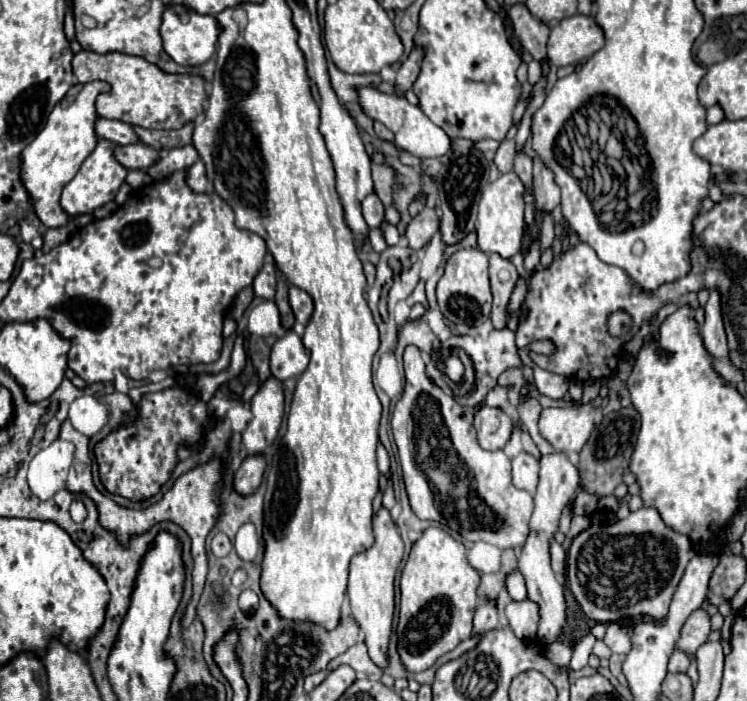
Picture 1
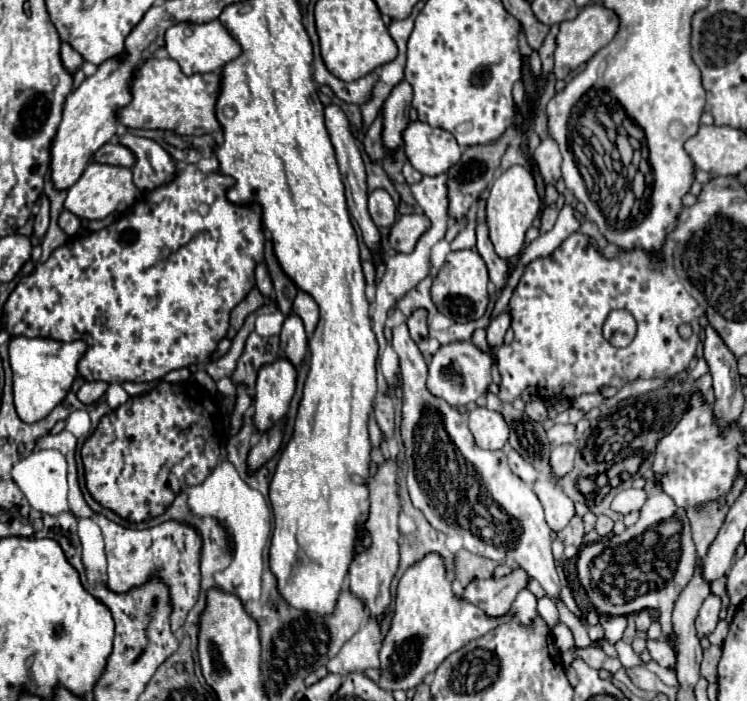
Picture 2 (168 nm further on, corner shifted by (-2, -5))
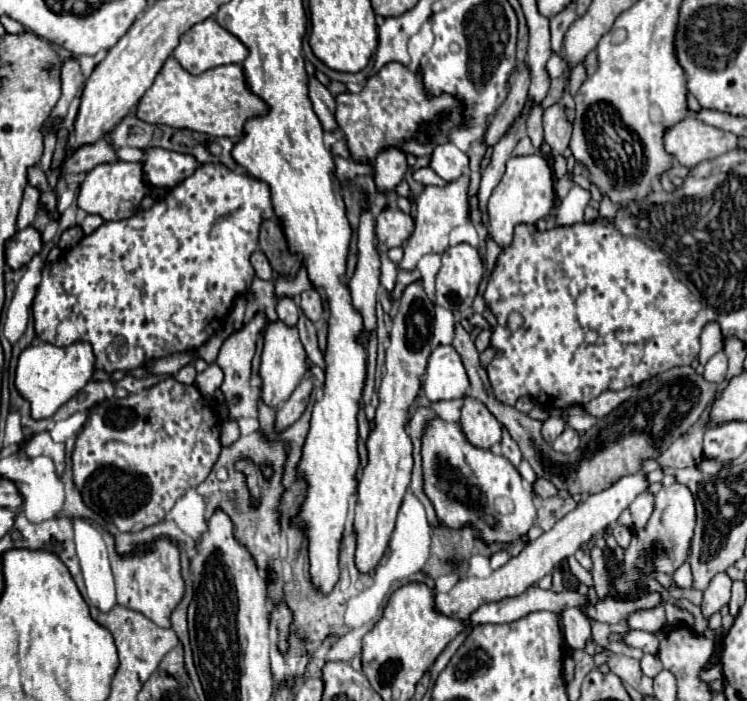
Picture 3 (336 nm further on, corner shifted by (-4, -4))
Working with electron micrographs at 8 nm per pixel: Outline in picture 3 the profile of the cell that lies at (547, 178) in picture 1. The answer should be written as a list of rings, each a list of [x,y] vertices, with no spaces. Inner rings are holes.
[[[557,103],[543,113],[543,129],[545,129],[545,141],[551,145],[551,157],[563,155],[563,151],[569,145],[571,137],[571,123],[565,117],[563,107]]]

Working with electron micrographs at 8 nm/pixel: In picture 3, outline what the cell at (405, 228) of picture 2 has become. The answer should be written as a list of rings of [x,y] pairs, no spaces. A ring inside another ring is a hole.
[[[385,209],[377,221],[377,243],[379,251],[387,253],[393,247],[401,247],[415,229],[415,219],[401,209]]]

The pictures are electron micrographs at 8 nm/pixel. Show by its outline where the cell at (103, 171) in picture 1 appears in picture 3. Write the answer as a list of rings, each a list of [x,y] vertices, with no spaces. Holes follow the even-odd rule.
[[[123,161],[103,163],[85,175],[83,183],[79,185],[77,205],[85,213],[101,215],[105,221],[119,221],[119,219],[131,217],[137,211],[137,207],[147,191],[149,191],[149,187],[143,183],[141,163],[123,163]]]

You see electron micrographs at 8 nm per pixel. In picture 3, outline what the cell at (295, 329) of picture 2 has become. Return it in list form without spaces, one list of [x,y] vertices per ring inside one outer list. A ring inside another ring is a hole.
[[[279,299],[277,301],[277,315],[287,327],[295,327],[299,321],[299,307],[295,305],[293,299]]]

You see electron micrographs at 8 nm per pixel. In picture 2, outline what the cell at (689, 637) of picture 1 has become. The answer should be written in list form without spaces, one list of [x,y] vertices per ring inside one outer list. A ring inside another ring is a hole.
[[[709,594],[699,610],[699,616],[697,616],[697,634],[699,638],[701,636],[707,636],[715,630],[717,622],[719,622],[719,612],[721,612],[721,598],[715,596],[715,594]]]

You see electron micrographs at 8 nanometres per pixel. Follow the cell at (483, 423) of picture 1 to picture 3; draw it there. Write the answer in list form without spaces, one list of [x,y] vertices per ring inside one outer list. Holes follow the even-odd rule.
[[[465,397],[465,405],[461,409],[461,429],[467,439],[483,449],[491,449],[501,443],[503,425],[493,417],[493,413],[473,397]]]

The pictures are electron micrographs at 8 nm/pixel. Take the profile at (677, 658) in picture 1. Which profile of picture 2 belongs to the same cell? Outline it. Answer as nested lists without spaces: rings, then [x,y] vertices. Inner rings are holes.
[[[647,640],[647,650],[659,666],[675,666],[675,650],[669,640]]]

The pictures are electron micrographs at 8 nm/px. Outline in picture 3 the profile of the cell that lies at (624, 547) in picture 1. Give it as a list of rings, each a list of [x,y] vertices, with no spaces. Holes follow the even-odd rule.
[[[673,483],[655,493],[655,511],[643,531],[635,531],[623,561],[617,563],[617,573],[611,579],[611,595],[635,595],[635,591],[647,591],[647,579],[653,571],[673,575],[689,559],[689,545],[695,527],[695,499],[685,485]]]

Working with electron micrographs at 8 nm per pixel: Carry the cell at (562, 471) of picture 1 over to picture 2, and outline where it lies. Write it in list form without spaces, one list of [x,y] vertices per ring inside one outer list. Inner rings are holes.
[[[561,444],[561,446],[553,448],[553,452],[551,452],[551,468],[553,468],[555,476],[563,476],[563,474],[567,474],[571,470],[575,452],[577,452],[577,448],[573,444]]]

